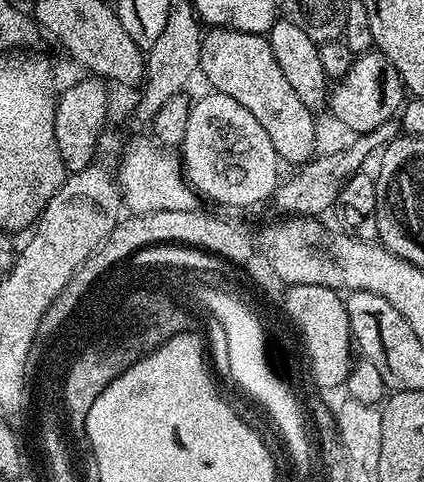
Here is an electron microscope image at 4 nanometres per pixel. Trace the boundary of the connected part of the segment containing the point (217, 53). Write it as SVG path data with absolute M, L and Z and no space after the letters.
M229 27L211 28L200 40L200 69L199 74L204 75L204 79L209 84L211 90L222 93L226 97L234 97L242 109L247 109L266 129L266 134L270 137L270 145L274 145L277 156L288 163L303 165L313 158L316 147L316 123L312 120L313 110L302 105L298 101L298 95L294 89L290 89L290 84L286 82L286 77L282 77L282 68L278 61L274 61L274 49L270 49L267 38L254 33L242 33Z

